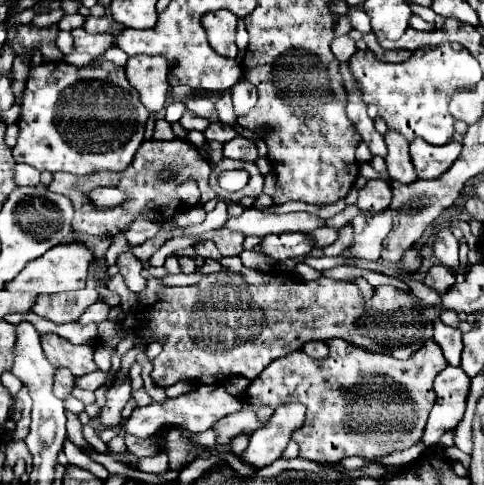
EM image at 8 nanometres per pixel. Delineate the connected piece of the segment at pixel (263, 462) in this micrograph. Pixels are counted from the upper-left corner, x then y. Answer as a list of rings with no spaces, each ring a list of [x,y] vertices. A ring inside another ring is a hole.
[[[300,403],[278,407],[270,423],[250,435],[250,445],[240,455],[242,463],[254,469],[262,469],[268,467],[272,461],[276,461],[286,449],[290,441],[290,433],[302,425],[304,415],[306,415],[306,407]]]

